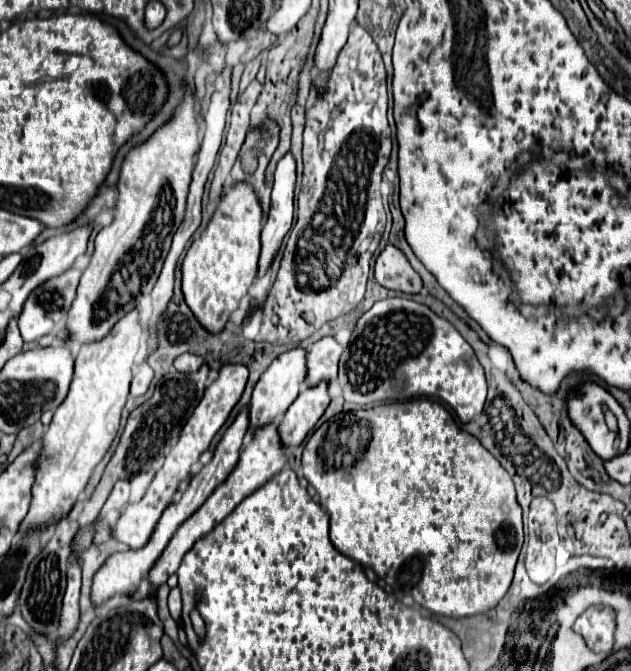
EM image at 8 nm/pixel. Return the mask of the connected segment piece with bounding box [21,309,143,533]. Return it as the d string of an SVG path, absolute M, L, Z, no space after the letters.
M133 309L125 315L125 319L117 321L117 327L113 327L105 339L81 347L75 359L75 377L69 395L55 409L53 421L43 437L33 501L21 525L23 533L31 527L47 527L49 521L61 519L83 493L93 467L103 459L117 435L141 339L143 327L139 323L139 311Z

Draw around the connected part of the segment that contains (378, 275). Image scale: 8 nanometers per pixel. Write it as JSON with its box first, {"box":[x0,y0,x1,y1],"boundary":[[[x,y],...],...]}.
{"box":[375,245,423,293],"boundary":[[[387,245],[377,257],[375,279],[379,285],[401,293],[419,293],[423,289],[419,273],[409,265],[403,251],[399,251],[395,245]]]}

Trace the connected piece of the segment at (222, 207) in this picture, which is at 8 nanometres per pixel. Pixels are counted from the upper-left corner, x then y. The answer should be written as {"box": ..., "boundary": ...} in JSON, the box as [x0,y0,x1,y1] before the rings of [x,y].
{"box":[183,181,261,333],"boundary":[[[237,181],[223,189],[211,221],[187,249],[183,259],[183,295],[207,331],[219,333],[229,321],[229,315],[239,307],[239,301],[247,295],[257,275],[261,229],[261,201],[249,183]]]}

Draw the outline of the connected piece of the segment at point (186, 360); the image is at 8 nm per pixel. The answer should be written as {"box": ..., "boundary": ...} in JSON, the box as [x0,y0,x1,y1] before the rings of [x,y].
{"box":[175,353,203,373],"boundary":[[[185,353],[185,355],[181,355],[181,357],[175,359],[175,369],[183,371],[183,373],[197,371],[201,365],[203,365],[203,357],[193,355],[193,353]]]}

